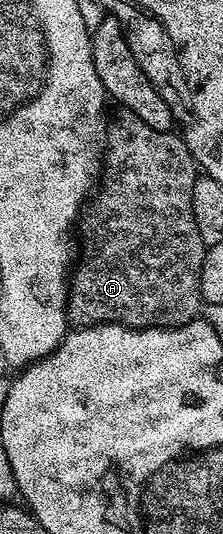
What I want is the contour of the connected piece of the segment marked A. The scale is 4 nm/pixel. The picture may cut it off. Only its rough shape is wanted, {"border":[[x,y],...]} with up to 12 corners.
{"border":[[130,109],[69,278],[77,327],[198,320],[184,136]]}

